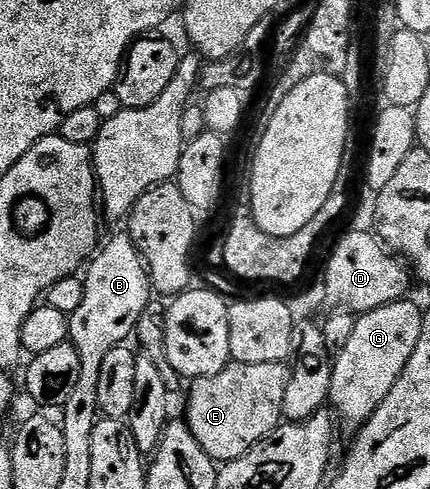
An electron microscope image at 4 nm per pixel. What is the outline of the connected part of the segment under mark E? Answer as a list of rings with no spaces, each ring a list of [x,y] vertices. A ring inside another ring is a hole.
[[[232,362],[222,372],[218,372],[218,376],[198,378],[191,383],[192,391],[188,394],[188,415],[186,415],[186,421],[190,432],[194,436],[194,440],[198,440],[198,444],[202,444],[202,448],[211,456],[213,462],[223,464],[238,460],[243,454],[250,452],[250,448],[254,448],[263,438],[269,438],[281,426],[282,419],[284,418],[282,400],[286,396],[286,384],[288,383],[289,373],[289,367],[283,362],[279,362],[278,364],[238,364],[237,362]]]

